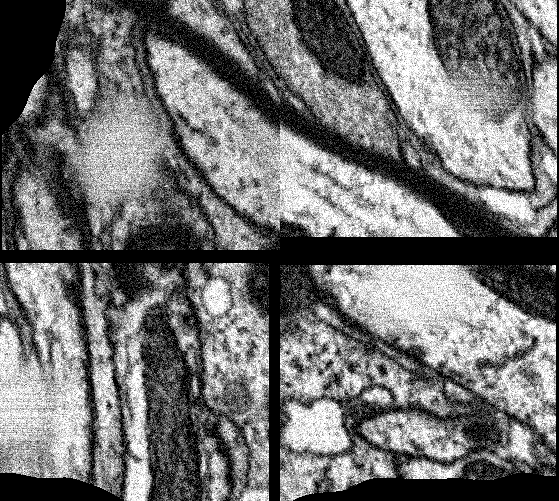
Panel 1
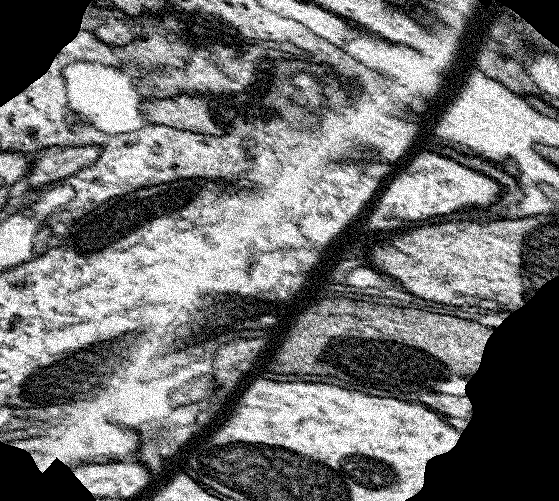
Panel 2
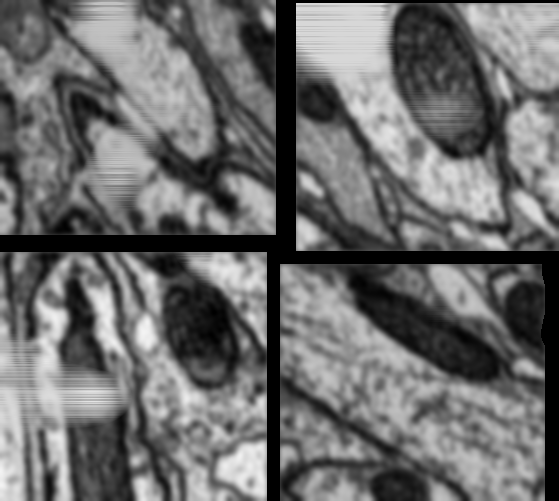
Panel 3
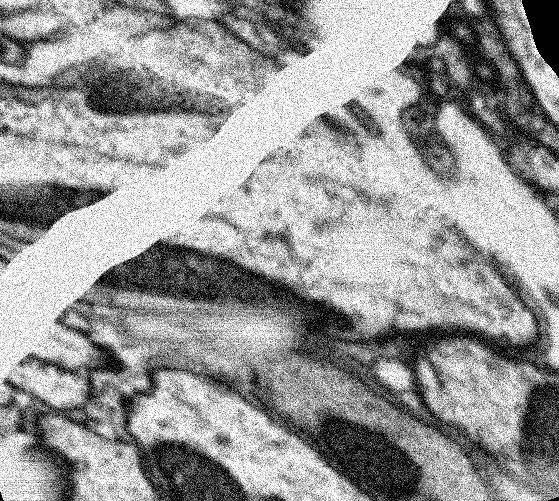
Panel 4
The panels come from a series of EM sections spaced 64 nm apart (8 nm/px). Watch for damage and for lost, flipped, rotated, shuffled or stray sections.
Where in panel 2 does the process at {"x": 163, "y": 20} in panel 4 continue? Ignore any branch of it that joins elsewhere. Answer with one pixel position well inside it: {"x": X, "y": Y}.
{"x": 51, "y": 164}

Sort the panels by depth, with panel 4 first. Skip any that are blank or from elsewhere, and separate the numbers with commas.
4, 2, 1, 3

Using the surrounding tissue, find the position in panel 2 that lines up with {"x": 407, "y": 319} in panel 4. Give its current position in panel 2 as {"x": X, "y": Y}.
{"x": 379, "y": 233}

